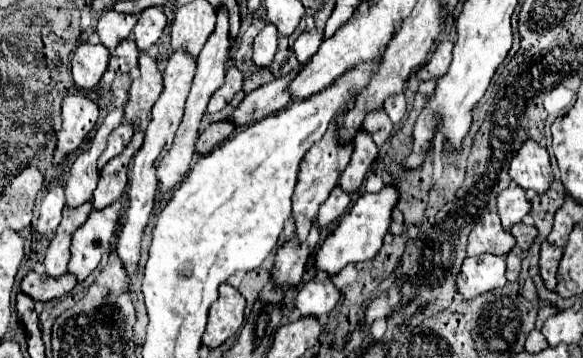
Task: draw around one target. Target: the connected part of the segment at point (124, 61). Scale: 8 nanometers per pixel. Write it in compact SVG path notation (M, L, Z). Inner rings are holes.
M128 37L122 43L118 43L118 47L112 51L110 61L108 61L108 69L118 71L118 73L130 73L136 67L138 67L138 47Z

